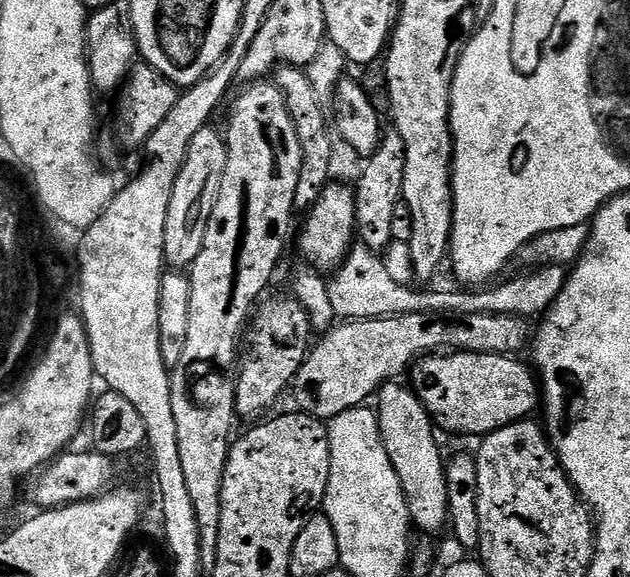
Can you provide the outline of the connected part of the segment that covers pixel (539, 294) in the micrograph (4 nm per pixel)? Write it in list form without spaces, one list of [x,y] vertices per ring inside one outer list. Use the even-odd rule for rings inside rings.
[[[361,245],[350,248],[346,254],[346,260],[342,266],[333,272],[329,280],[330,300],[335,316],[342,321],[353,321],[356,319],[387,319],[393,315],[407,315],[408,313],[424,313],[431,311],[437,315],[467,315],[468,313],[488,313],[489,315],[521,315],[523,317],[541,317],[546,314],[547,308],[552,306],[556,297],[564,289],[566,276],[565,267],[539,266],[538,271],[530,271],[527,275],[518,275],[507,283],[499,282],[497,285],[487,286],[485,289],[458,289],[462,291],[426,291],[430,289],[418,289],[413,291],[413,286],[392,281],[392,277],[386,268],[386,260],[379,252],[368,249]]]

